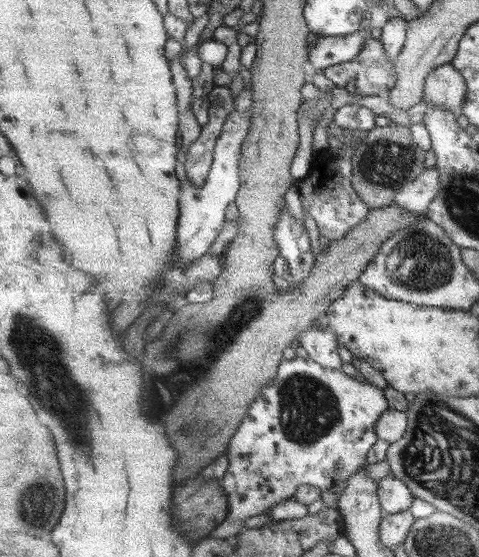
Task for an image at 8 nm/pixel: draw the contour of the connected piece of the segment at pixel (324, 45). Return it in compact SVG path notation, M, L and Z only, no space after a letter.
M371 28L343 36L323 37L310 52L311 64L317 72L324 69L351 62L364 51Z

